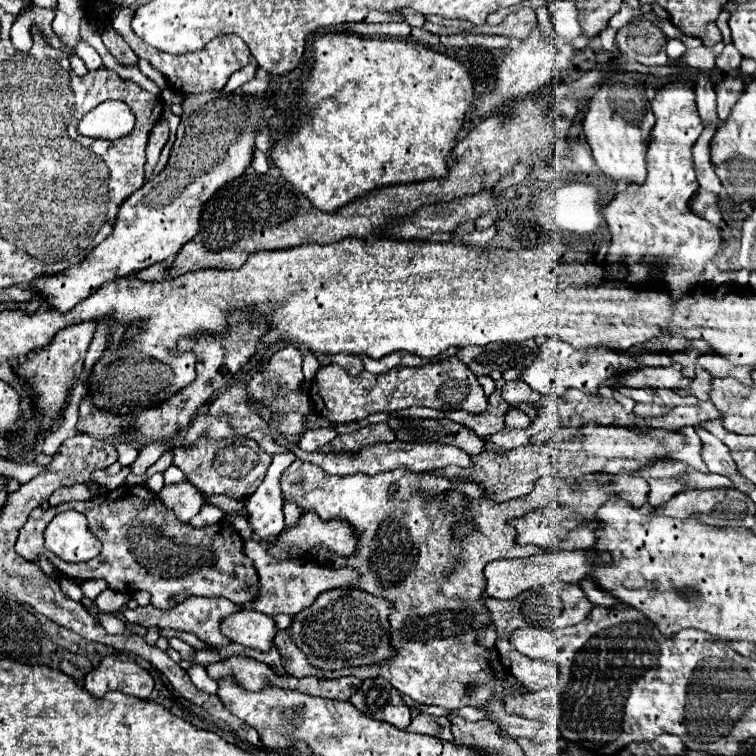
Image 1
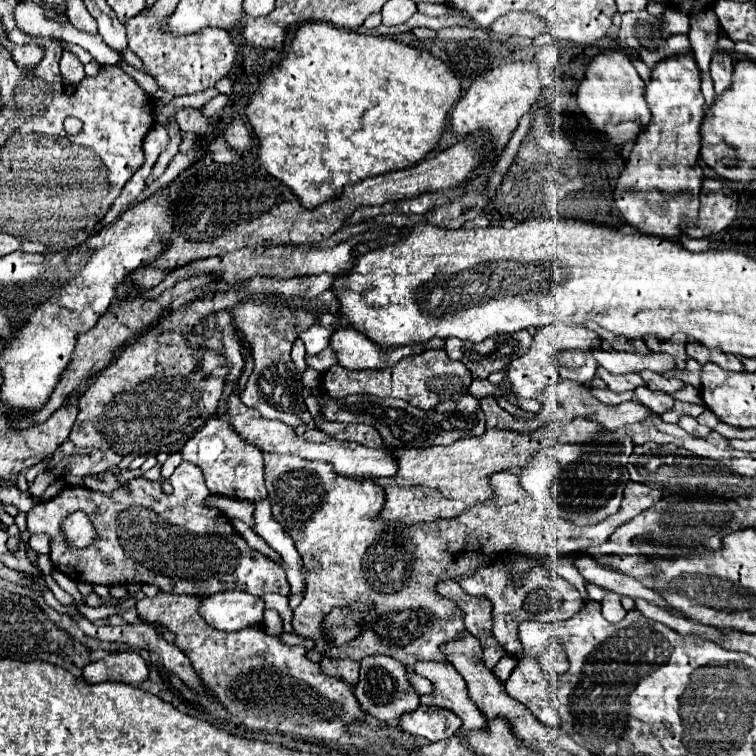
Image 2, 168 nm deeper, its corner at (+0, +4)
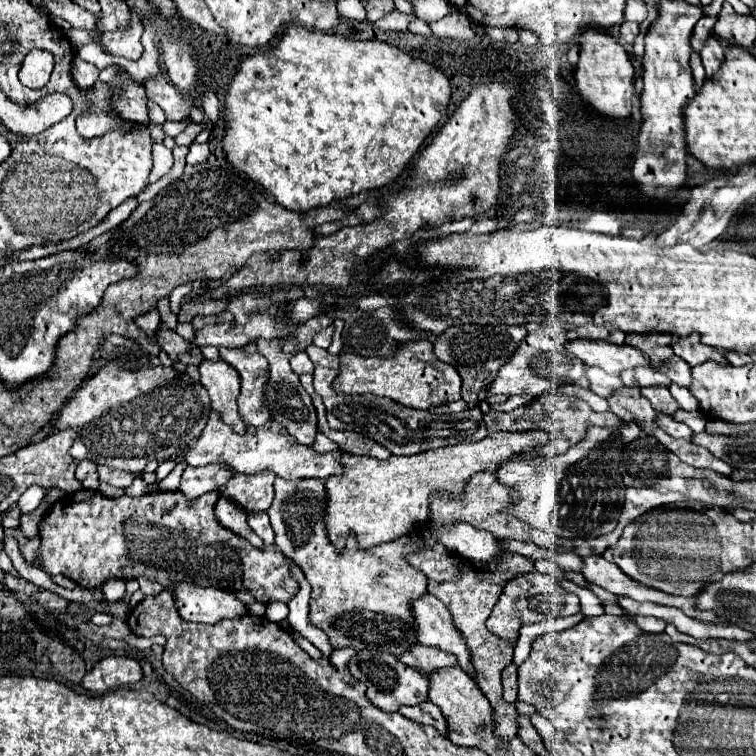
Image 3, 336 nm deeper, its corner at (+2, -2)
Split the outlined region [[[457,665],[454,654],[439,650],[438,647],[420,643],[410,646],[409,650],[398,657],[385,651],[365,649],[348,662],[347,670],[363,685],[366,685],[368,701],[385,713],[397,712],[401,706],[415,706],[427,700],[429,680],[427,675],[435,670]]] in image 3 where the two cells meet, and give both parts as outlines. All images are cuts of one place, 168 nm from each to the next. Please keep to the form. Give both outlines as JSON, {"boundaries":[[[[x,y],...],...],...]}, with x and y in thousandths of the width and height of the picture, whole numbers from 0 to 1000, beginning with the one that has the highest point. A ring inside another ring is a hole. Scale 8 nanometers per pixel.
{"boundaries":[[[[556,851],[542,854],[541,860],[529,865],[525,870],[538,881],[554,886],[560,893],[604,880],[604,870],[601,865],[581,860],[579,856],[563,854]]],[[[483,858],[460,876],[459,886],[484,906],[487,927],[509,943],[525,942],[530,934],[549,934],[565,926],[567,899],[565,893],[532,877],[524,866],[509,861]]]]}

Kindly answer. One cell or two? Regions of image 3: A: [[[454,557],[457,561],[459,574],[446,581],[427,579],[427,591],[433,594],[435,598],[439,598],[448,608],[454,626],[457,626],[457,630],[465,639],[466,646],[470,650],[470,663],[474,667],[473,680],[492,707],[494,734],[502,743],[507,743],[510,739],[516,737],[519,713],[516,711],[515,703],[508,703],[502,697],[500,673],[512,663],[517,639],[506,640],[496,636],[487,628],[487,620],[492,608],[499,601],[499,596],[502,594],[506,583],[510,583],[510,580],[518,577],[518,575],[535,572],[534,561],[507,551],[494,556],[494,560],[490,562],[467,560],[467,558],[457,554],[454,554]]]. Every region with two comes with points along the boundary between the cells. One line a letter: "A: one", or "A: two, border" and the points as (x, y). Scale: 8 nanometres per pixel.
A: one

